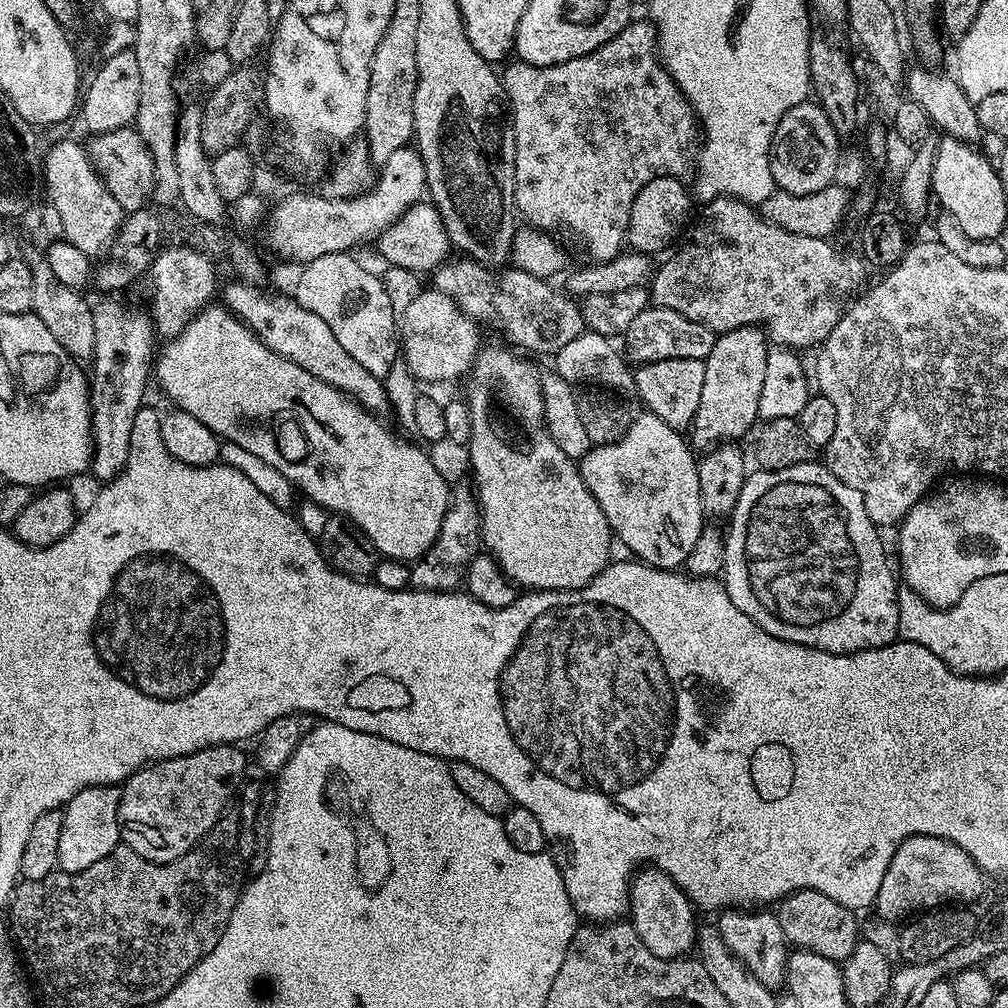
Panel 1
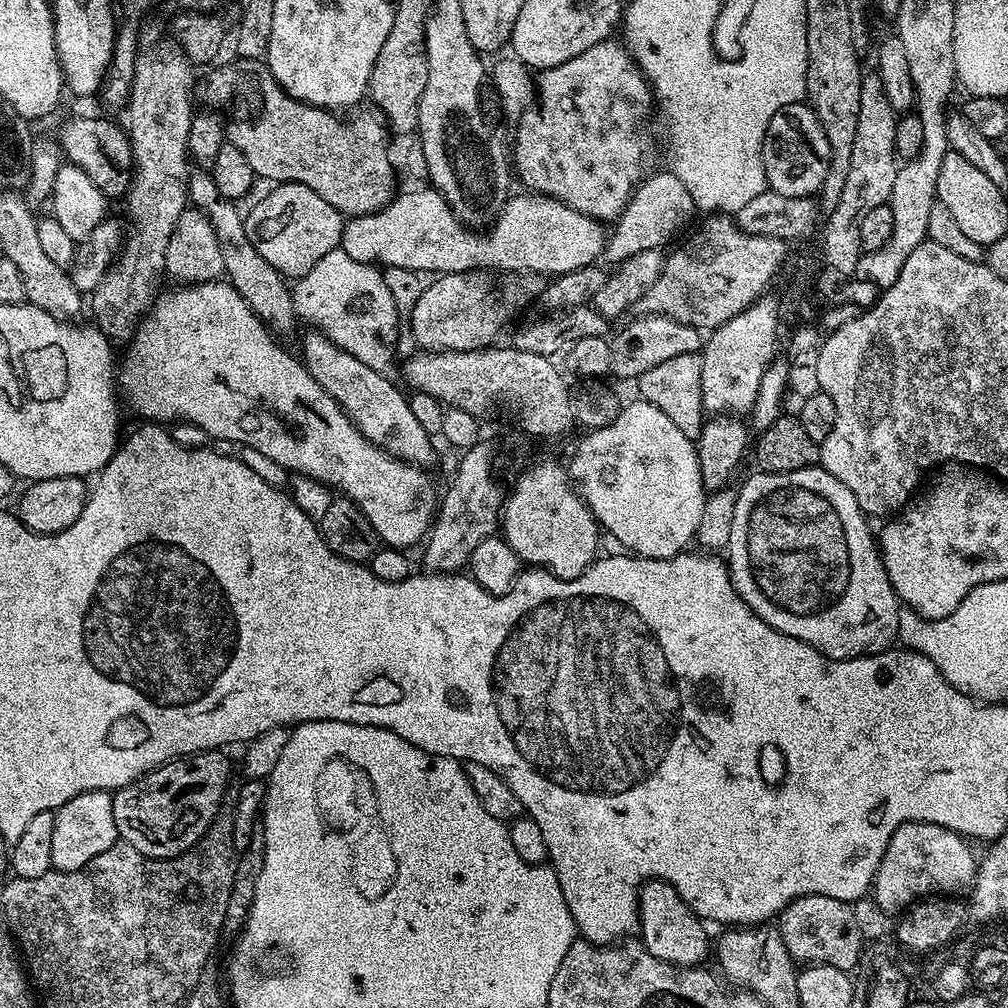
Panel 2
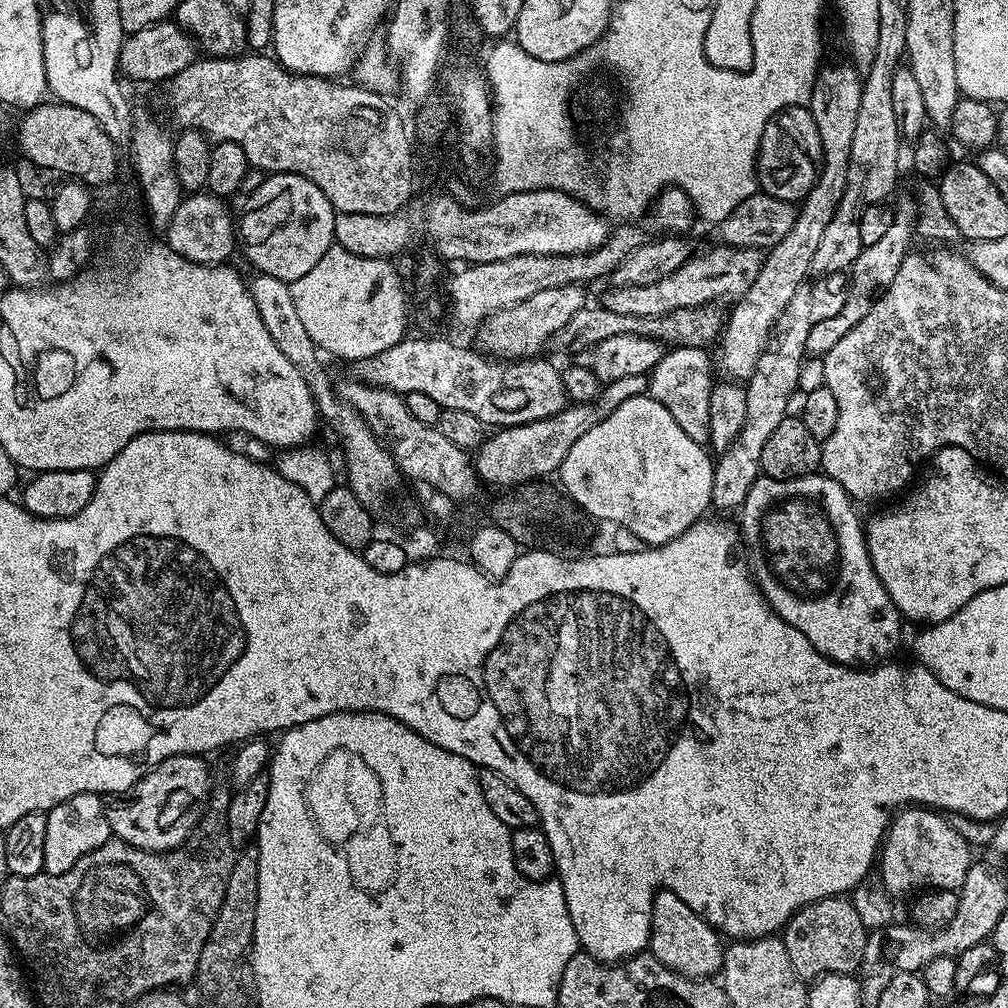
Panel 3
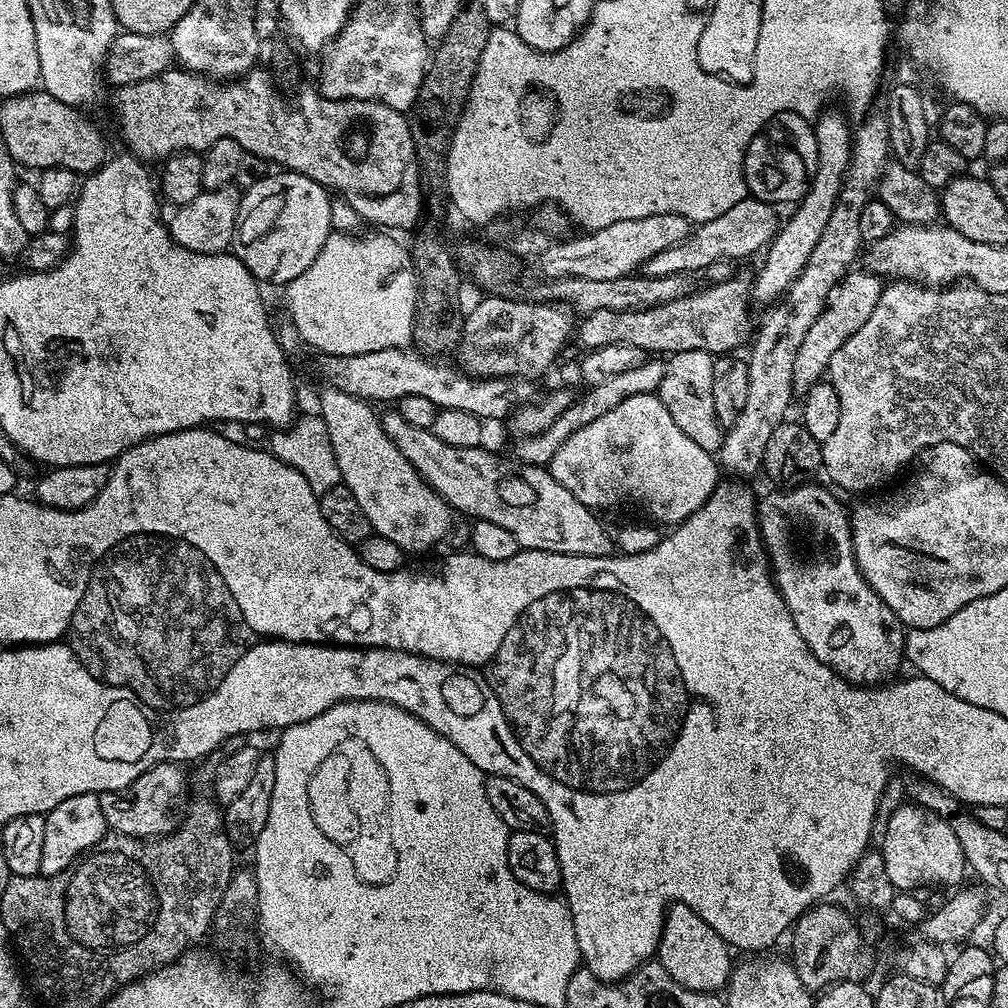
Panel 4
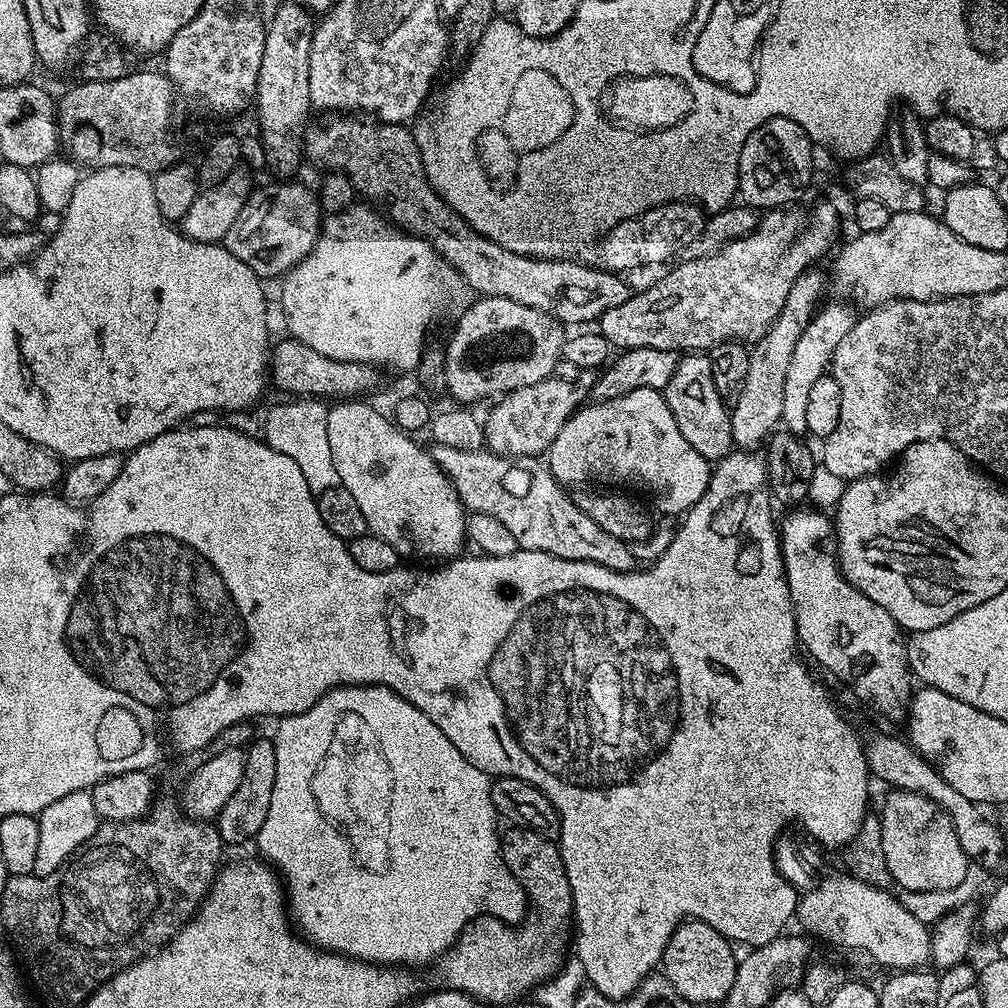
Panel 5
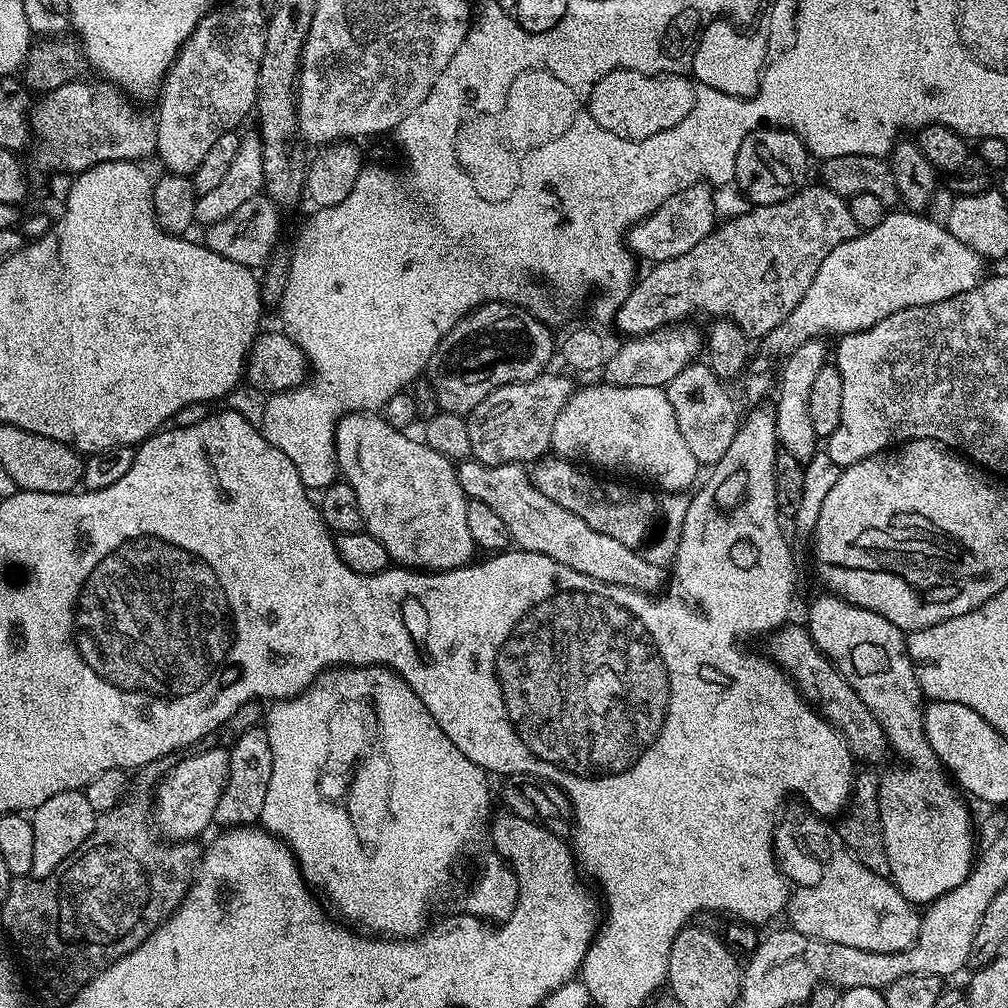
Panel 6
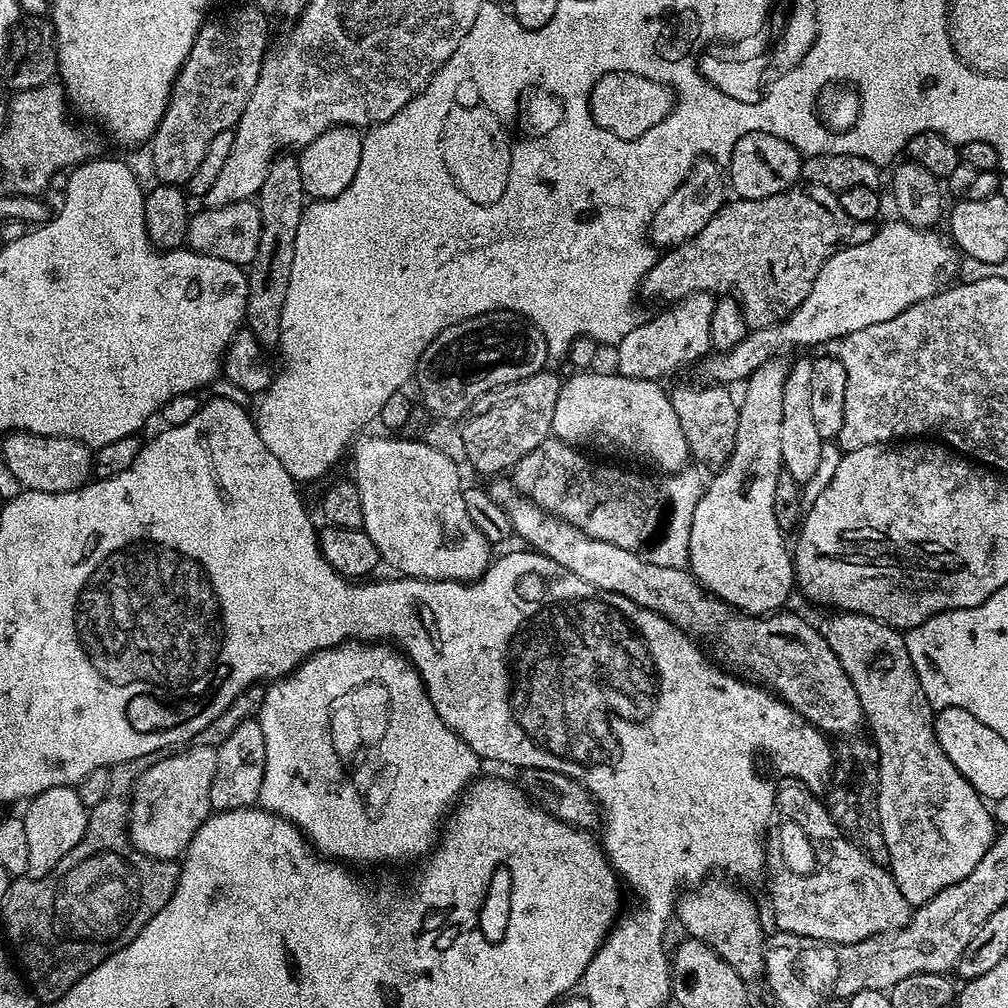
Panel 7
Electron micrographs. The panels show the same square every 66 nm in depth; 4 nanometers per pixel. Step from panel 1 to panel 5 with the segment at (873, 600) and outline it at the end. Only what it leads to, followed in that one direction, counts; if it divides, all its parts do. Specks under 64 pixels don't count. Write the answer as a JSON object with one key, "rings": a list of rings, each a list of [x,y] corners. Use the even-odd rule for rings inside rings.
{"rings":[[[808,506],[789,512],[792,513],[785,520],[779,521],[778,533],[784,555],[784,573],[796,615],[797,641],[805,653],[808,651],[826,671],[833,672],[858,699],[868,700],[870,707],[877,708],[882,715],[892,720],[903,721],[914,695],[914,677],[908,666],[905,633],[894,622],[894,618],[890,618],[890,614],[878,606],[878,602],[870,602],[870,598],[859,592],[840,571],[833,521],[829,517],[827,520],[820,512],[811,512]]]}

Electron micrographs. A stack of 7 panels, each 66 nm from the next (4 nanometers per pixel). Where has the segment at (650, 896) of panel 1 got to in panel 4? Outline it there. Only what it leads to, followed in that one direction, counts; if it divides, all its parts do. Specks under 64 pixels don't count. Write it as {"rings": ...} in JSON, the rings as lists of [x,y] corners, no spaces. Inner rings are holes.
{"rings":[[[671,903],[664,913],[664,929],[660,935],[658,962],[682,986],[695,992],[719,993],[732,977],[733,953],[726,941],[690,906]]]}

